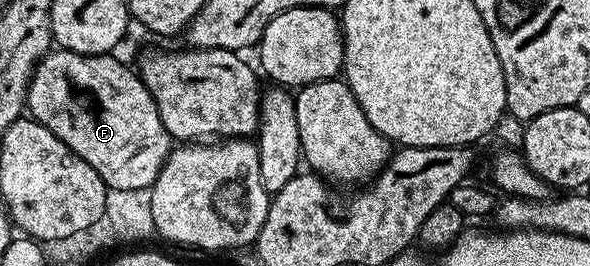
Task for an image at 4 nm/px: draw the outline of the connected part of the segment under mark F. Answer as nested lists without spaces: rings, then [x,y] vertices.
[[[62,49],[49,50],[36,63],[35,70],[31,75],[31,82],[27,87],[26,110],[29,112],[30,118],[41,125],[45,125],[45,129],[49,129],[49,133],[53,133],[56,140],[66,147],[74,158],[85,161],[88,167],[92,167],[95,171],[95,178],[105,181],[105,185],[110,190],[151,188],[158,174],[161,173],[162,167],[165,166],[167,156],[171,154],[173,140],[170,133],[165,129],[165,125],[161,125],[161,113],[157,113],[157,105],[153,101],[149,89],[132,68],[130,71],[121,60],[114,59],[115,57],[111,53],[106,55],[82,55],[81,53],[73,53]]]

